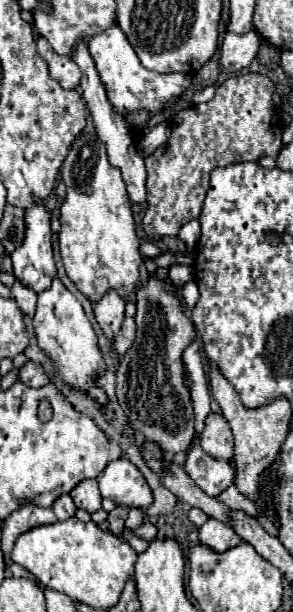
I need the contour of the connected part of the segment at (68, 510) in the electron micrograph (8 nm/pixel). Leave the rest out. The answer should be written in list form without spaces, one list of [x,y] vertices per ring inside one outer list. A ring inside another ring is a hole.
[[[62,494],[62,496],[56,498],[56,502],[52,504],[52,510],[54,510],[54,514],[56,514],[58,520],[68,520],[70,516],[74,516],[76,506],[74,506],[70,494]]]

